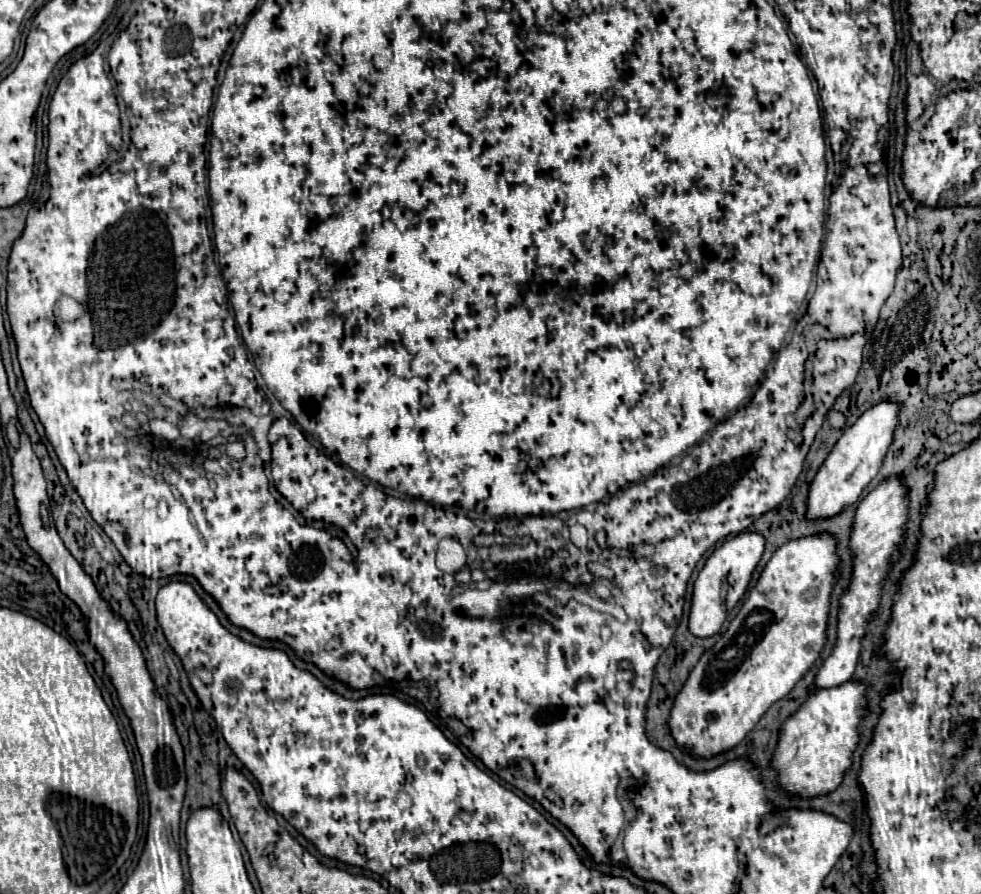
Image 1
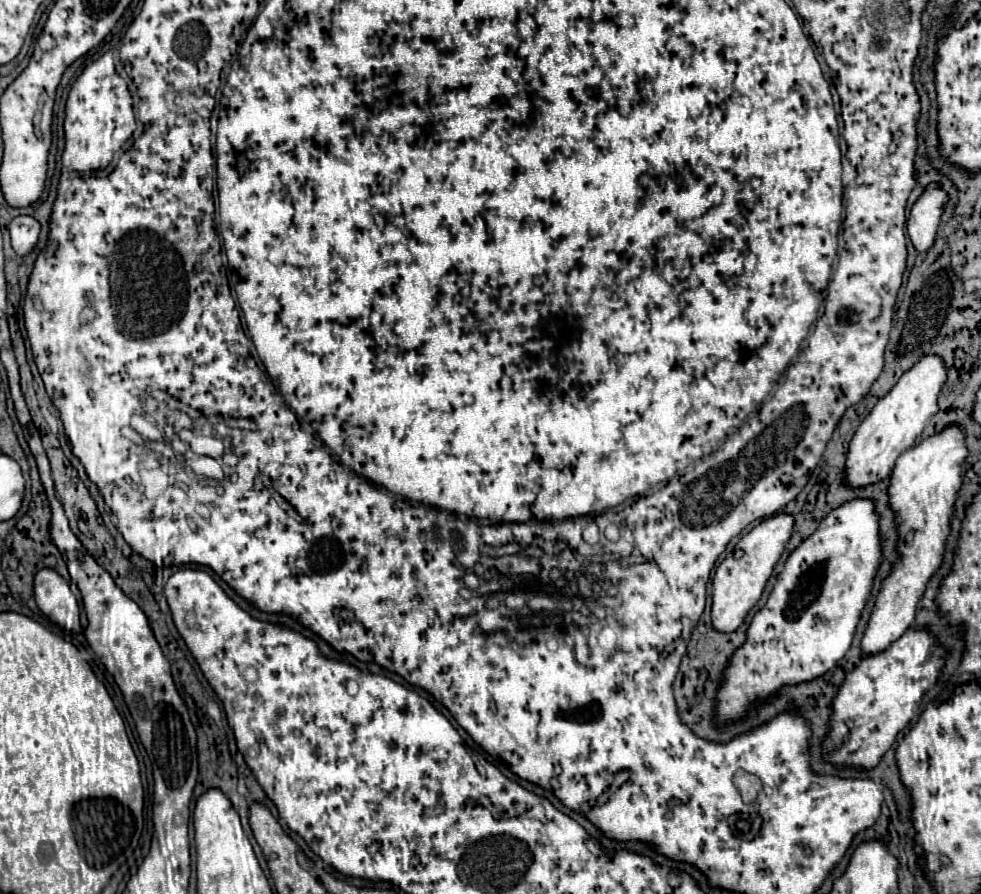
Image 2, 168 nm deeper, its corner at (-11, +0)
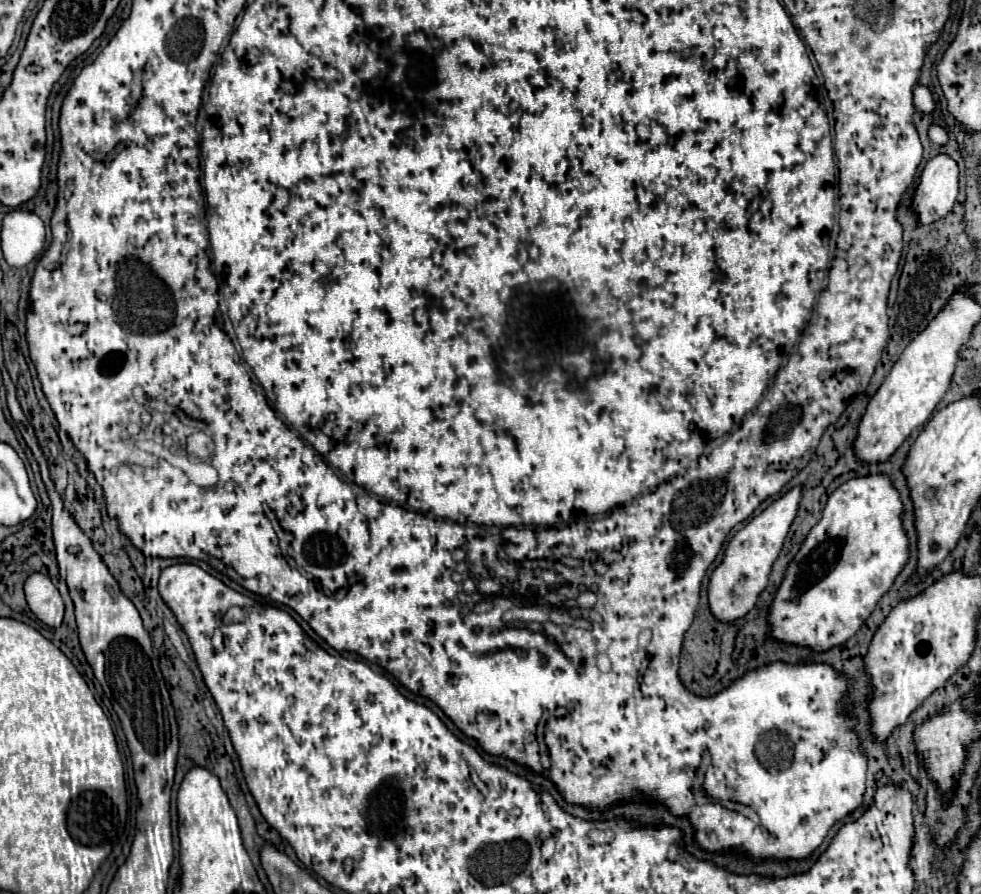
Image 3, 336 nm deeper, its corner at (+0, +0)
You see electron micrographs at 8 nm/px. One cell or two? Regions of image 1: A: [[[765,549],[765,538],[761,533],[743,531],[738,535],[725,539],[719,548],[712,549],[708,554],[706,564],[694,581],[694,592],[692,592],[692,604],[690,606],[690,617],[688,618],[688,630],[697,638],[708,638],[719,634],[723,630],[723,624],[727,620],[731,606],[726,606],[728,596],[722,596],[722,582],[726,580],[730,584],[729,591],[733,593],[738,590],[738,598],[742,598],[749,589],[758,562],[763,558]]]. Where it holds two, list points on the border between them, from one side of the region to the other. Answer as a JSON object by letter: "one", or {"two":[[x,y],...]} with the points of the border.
{"A":"one"}

